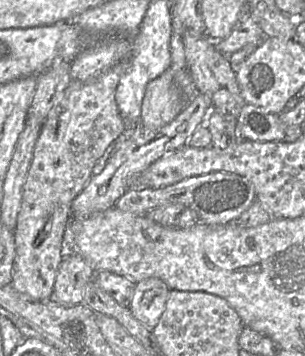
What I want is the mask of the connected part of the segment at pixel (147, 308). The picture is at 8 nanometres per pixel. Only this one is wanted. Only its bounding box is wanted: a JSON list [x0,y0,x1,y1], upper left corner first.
[129,277,170,330]

